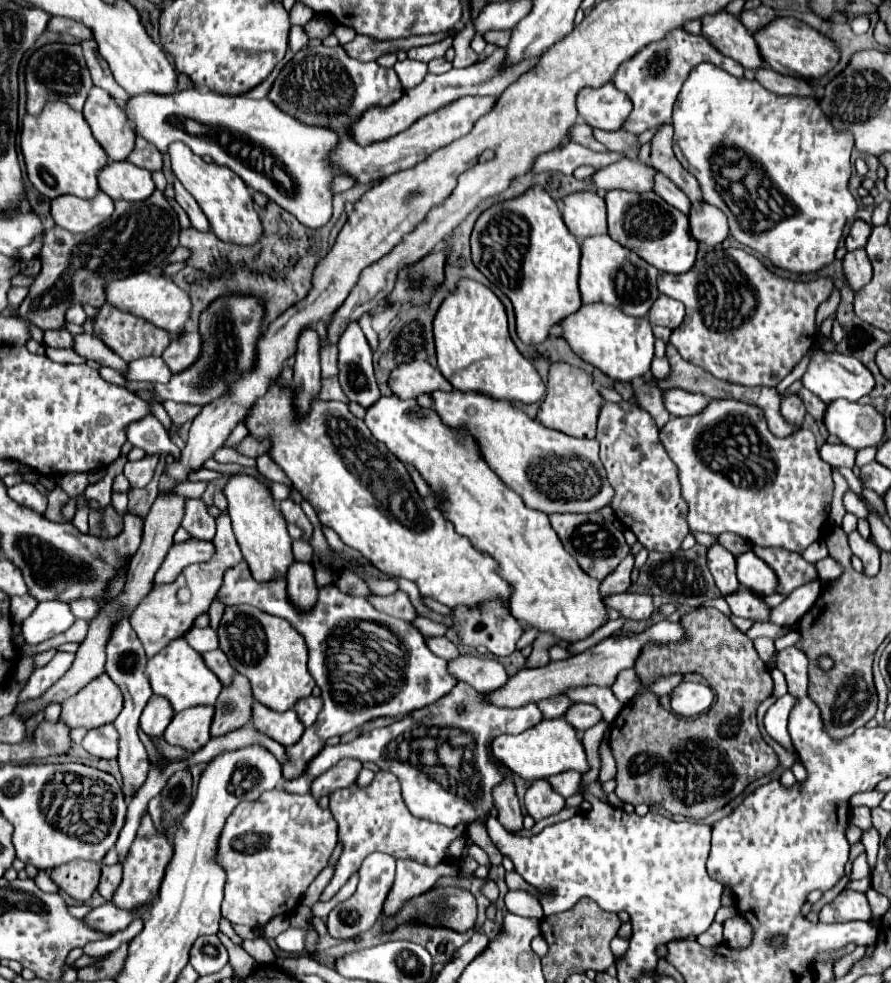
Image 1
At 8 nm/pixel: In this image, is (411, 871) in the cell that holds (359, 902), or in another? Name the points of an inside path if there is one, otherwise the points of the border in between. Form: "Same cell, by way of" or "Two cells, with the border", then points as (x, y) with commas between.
Two cells, with the border (383, 916), (384, 903), (387, 899), (387, 896), (389, 895), (389, 890), (391, 890), (391, 888), (393, 887), (393, 882), (396, 876), (396, 859)

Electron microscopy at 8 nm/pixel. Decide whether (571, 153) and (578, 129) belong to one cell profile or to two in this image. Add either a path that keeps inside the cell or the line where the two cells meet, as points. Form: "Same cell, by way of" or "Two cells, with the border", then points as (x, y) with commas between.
Two cells, with the border (570, 141), (576, 142), (577, 144), (584, 146), (585, 148), (589, 148), (589, 150), (593, 150), (593, 152), (603, 153), (608, 151)

